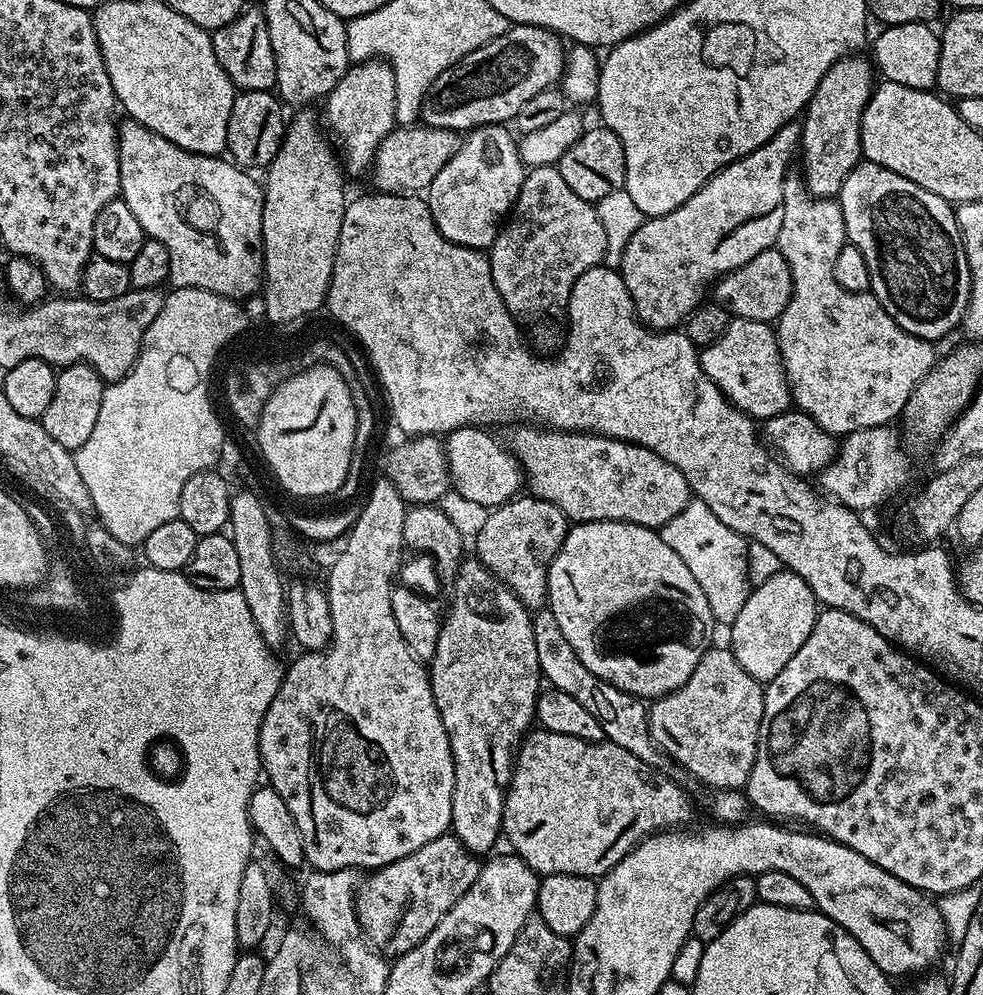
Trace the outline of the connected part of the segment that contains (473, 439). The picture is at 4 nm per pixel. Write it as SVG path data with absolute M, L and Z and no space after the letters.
M469 426L447 433L444 453L448 459L448 479L454 492L483 510L491 510L508 503L521 491L522 469L511 451L484 430L480 426Z

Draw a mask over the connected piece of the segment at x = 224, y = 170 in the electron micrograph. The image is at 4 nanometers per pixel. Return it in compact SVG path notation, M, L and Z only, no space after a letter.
M125 119L119 125L120 145L118 146L118 166L120 167L120 196L130 206L134 218L138 218L138 226L142 226L145 237L157 240L166 246L170 254L170 284L172 288L201 288L210 290L219 296L229 298L241 298L240 296L252 296L261 291L262 277L264 275L264 243L262 242L262 206L264 194L259 183L251 180L245 169L232 163L231 159L220 156L203 156L194 154L190 150L182 150L182 146L174 146L174 142L166 142L162 134L154 134L146 126L142 126L137 120Z

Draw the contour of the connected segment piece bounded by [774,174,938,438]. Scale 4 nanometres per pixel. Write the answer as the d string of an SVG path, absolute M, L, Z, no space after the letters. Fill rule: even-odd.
M789 174L784 183L782 230L778 230L775 247L780 249L782 258L786 258L786 266L790 266L792 297L790 302L786 302L786 310L782 310L782 314L774 322L776 341L778 342L780 357L784 363L784 373L788 379L788 386L792 389L793 405L799 411L806 413L810 418L814 418L814 422L818 422L818 426L822 426L822 430L826 430L831 436L837 438L843 438L849 436L851 432L866 430L874 426L891 425L893 423L892 419L895 416L897 419L903 413L906 402L910 398L910 394L914 394L918 382L922 382L922 378L926 378L926 374L936 365L938 359L938 352L932 349L935 348L933 341L923 340L920 336L915 336L906 330L902 330L902 326L898 326L898 322L894 322L894 318L890 318L890 314L886 314L886 310L878 302L878 298L872 295L871 291L851 292L837 282L834 278L834 262L838 259L838 250L842 250L842 246L847 241L847 238L846 222L842 218L842 210L839 203L832 198L817 198L810 195L808 187L800 176Z

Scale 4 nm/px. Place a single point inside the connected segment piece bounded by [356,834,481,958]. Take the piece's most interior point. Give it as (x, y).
(398, 906)

